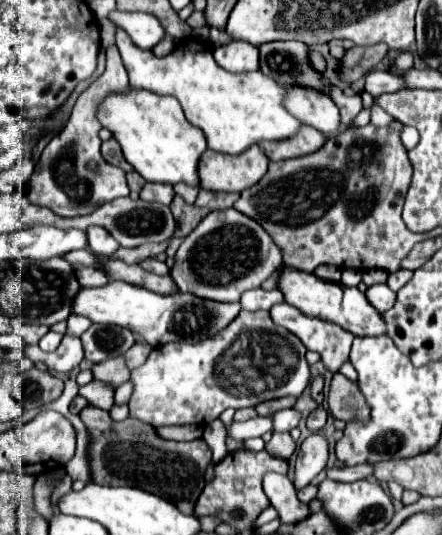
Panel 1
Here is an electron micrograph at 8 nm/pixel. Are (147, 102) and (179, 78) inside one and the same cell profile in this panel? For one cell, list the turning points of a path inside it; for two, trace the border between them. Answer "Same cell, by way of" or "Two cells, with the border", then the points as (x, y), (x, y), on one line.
Two cells, with the border (129, 88), (147, 89), (149, 92), (154, 92), (161, 96), (176, 97), (182, 106), (186, 119), (194, 127), (202, 130)

